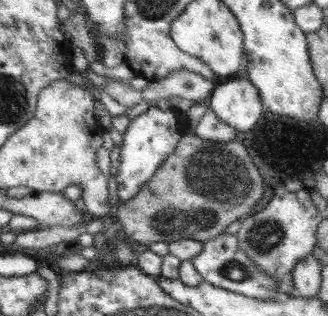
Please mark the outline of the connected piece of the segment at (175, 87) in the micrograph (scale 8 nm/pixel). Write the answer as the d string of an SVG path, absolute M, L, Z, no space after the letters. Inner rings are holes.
M176 70L166 77L150 82L141 91L143 107L155 105L160 99L169 97L183 97L194 103L203 100L215 88L217 82L206 79L199 73L188 70Z

